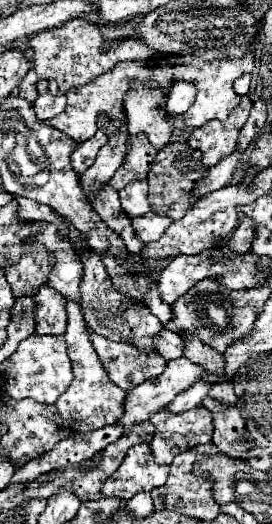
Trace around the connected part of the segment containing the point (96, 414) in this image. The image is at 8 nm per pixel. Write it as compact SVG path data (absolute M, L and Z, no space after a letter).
M71 298L67 300L65 340L67 340L67 346L69 346L69 358L71 358L71 364L73 364L75 378L73 378L69 390L65 390L65 394L55 404L59 414L67 420L67 424L75 432L91 432L91 430L99 430L107 424L115 424L117 418L121 418L121 414L123 414L121 406L123 406L123 400L125 400L125 392L109 380L97 352L93 350L93 344L89 342L87 326L85 326L85 320L81 318L81 308Z

